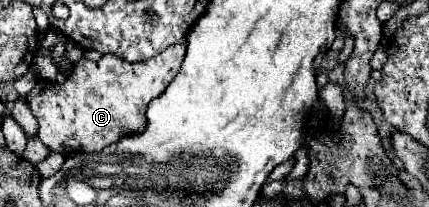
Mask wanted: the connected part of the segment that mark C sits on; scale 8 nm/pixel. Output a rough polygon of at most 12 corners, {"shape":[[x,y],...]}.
{"shape":[[186,45],[82,57],[26,97],[50,151],[142,133]]}

